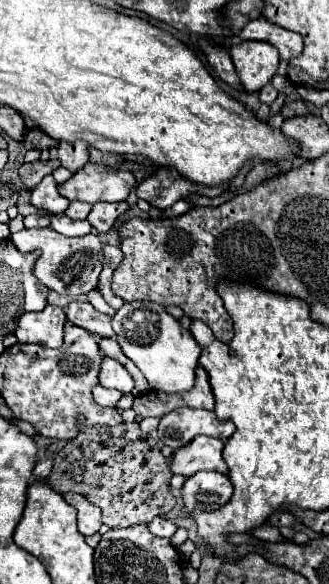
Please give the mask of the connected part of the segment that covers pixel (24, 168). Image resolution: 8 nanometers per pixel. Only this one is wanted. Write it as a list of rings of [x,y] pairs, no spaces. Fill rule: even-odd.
[[[49,159],[49,161],[35,161],[35,163],[23,163],[19,167],[19,177],[29,189],[33,189],[33,187],[37,187],[41,183],[41,179],[45,175],[51,175],[57,167],[61,167],[61,163],[53,161],[53,159]]]

